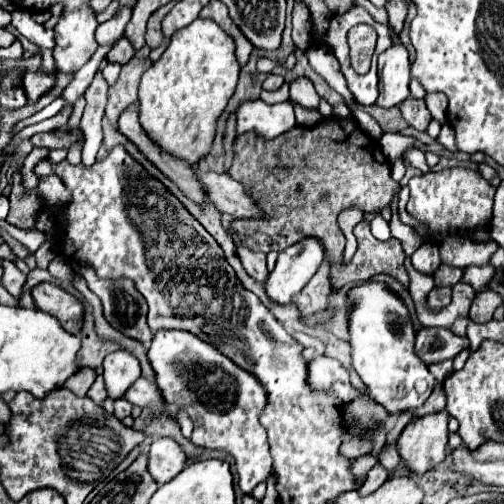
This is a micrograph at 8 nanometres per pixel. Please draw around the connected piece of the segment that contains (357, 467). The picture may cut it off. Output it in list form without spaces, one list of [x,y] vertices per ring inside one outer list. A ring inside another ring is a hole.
[[[367,454],[367,456],[359,456],[359,458],[355,458],[353,460],[353,474],[357,476],[357,480],[363,480],[365,476],[367,476],[367,472],[375,466],[375,456],[371,456],[371,454]]]

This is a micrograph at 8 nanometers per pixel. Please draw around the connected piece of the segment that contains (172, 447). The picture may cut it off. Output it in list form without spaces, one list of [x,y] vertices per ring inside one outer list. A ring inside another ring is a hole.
[[[157,438],[149,450],[149,472],[157,484],[173,480],[187,464],[187,456],[173,438]]]

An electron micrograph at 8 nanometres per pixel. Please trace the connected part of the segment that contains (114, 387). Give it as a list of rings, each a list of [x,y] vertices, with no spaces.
[[[127,350],[111,352],[103,362],[105,388],[107,388],[109,398],[113,398],[113,400],[123,398],[125,392],[129,390],[129,386],[133,386],[133,382],[139,376],[141,376],[139,360]]]

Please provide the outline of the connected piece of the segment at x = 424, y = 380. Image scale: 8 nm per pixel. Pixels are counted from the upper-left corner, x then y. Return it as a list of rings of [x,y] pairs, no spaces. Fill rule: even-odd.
[[[367,282],[365,286],[351,290],[349,302],[353,304],[349,314],[353,368],[367,384],[369,396],[389,414],[411,412],[425,404],[435,386],[435,378],[413,350],[415,332],[405,304],[381,282]]]

